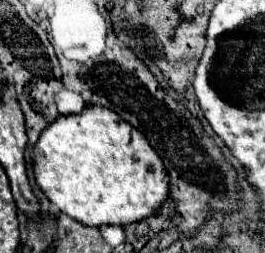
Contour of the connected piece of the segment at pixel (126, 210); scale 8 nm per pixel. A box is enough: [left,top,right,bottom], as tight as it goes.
[34,105,170,227]

